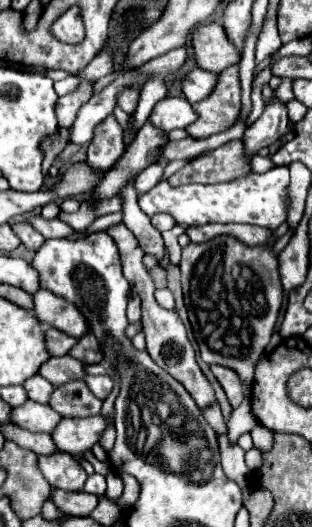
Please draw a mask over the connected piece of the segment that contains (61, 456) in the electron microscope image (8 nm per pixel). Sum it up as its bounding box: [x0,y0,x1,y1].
[38,452,86,492]

